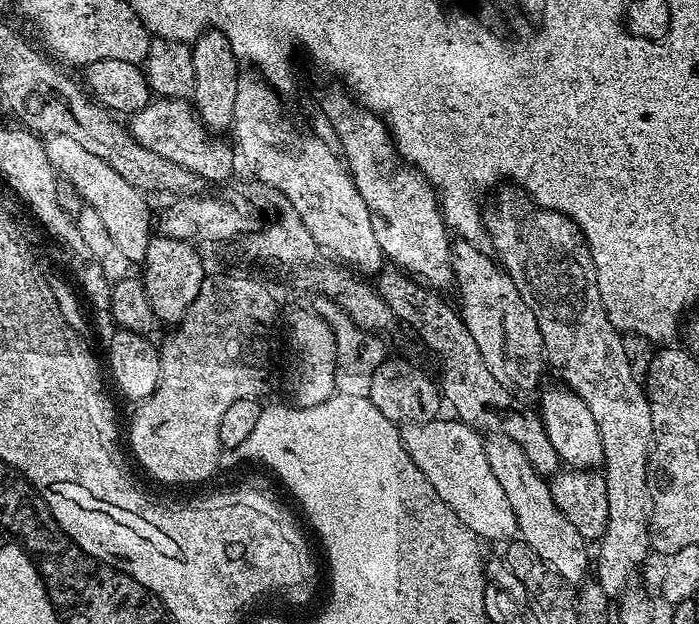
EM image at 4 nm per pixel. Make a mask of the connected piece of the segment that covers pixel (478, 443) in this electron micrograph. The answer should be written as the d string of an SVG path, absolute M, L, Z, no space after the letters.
M437 418L421 424L403 425L400 440L410 454L414 466L426 474L438 498L458 514L458 518L481 541L504 540L517 535L514 510L506 500L501 483L487 461L485 439L476 429L455 418Z

